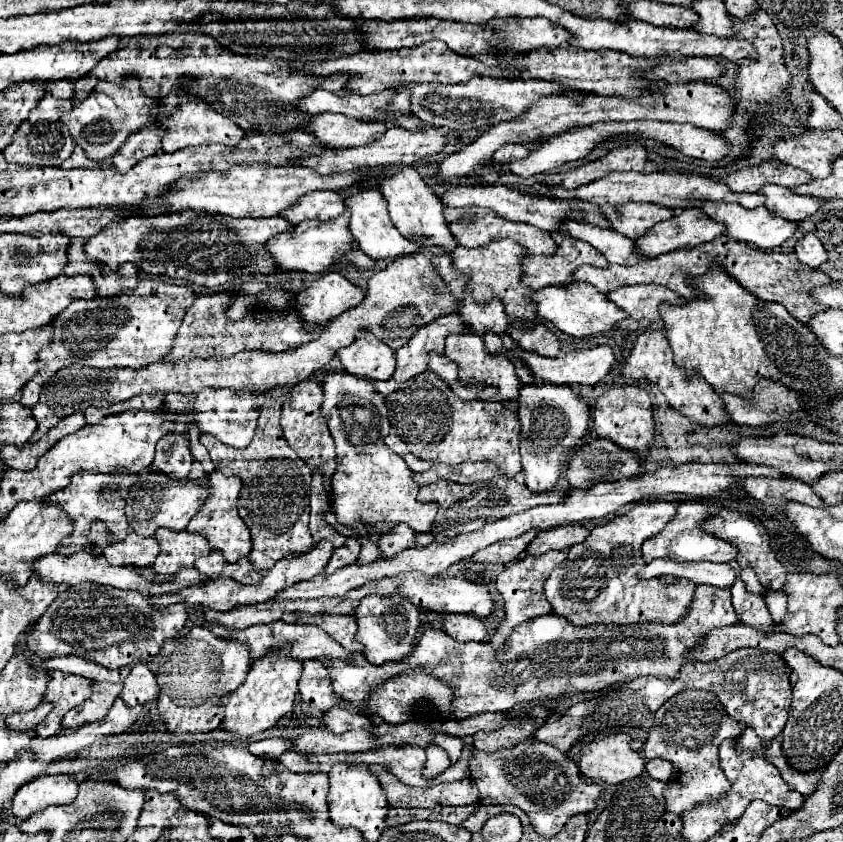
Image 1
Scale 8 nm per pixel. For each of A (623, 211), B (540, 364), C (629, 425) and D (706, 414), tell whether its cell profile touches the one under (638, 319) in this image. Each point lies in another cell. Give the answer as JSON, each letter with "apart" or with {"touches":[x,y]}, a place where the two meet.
{"A":"apart","B":"apart","C":"apart","D":{"touches":[653,326]}}

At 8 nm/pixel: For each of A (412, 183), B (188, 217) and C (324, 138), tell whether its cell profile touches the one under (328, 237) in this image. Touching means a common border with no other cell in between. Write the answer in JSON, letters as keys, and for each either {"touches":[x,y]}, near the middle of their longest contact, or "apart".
{"A":"apart","B":{"touches":[269,252]},"C":"apart"}

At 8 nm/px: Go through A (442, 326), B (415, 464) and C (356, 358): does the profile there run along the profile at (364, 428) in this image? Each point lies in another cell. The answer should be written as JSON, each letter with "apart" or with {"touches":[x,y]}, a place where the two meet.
{"A":{"touches":[377,391]},"B":{"touches":[407,465]},"C":{"touches":[355,375]}}

